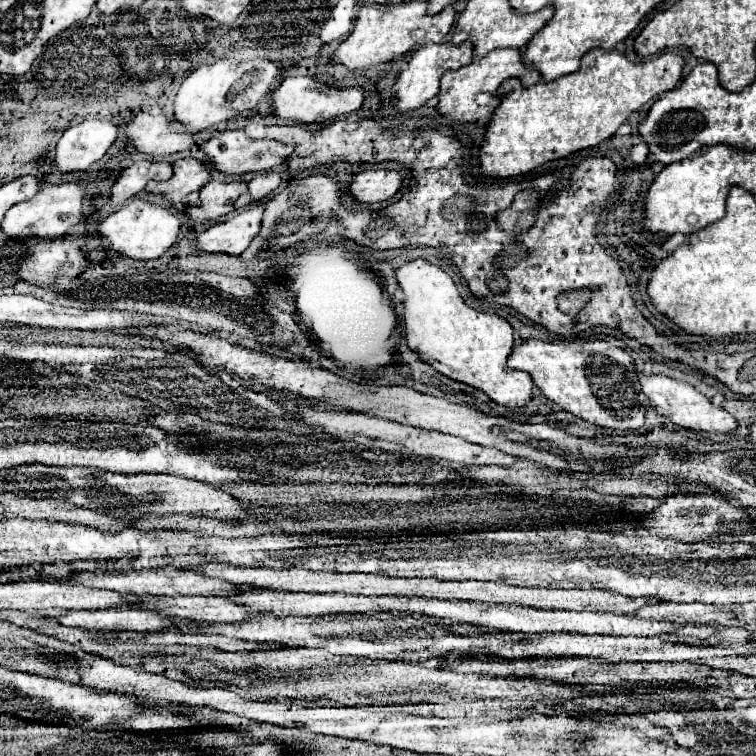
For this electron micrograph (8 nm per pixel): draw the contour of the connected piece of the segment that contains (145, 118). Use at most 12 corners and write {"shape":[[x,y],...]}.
{"shape":[[138,113],[126,137],[138,153],[188,151],[192,135],[176,133],[164,115]]}

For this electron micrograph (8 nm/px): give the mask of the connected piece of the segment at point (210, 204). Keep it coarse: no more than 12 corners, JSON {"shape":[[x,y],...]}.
{"shape":[[210,181],[200,205],[186,215],[198,223],[226,217],[246,183]]}

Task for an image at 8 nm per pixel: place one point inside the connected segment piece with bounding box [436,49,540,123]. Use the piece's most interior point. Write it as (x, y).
(468, 95)

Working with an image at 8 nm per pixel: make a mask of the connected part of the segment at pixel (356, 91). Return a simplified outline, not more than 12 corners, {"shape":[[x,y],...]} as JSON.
{"shape":[[288,77],[272,93],[272,115],[326,123],[356,111],[364,89]]}

